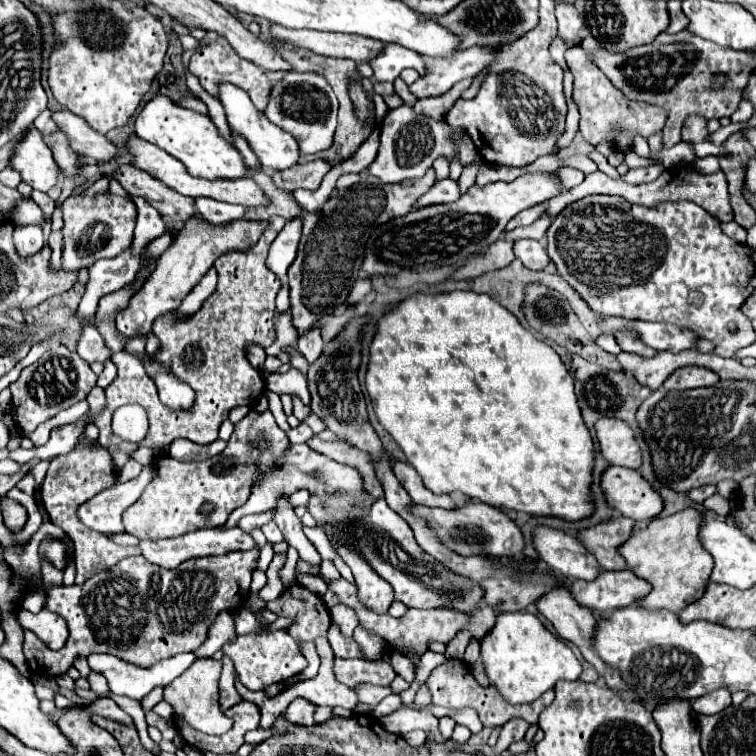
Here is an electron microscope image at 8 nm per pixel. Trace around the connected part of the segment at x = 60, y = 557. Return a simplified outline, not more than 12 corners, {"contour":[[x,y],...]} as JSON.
{"contour":[[45,537],[39,557],[59,571],[67,559],[63,541]]}

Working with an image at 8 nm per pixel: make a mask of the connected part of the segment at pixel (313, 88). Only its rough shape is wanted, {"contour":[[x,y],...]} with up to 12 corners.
{"contour":[[293,71],[265,117],[303,153],[333,145],[337,97],[321,75]]}

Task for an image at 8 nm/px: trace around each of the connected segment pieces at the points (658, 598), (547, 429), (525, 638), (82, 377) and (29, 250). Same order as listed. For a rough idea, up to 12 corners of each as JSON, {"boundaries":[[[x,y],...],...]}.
{"boundaries":[[[703,513],[653,519],[621,547],[653,585],[641,607],[679,613],[705,593]],[[417,293],[365,385],[433,493],[579,521],[573,377],[491,297]],[[503,613],[481,641],[509,703],[535,701],[581,663],[531,613]],[[63,345],[9,385],[13,419],[31,433],[83,401],[97,375]],[[19,225],[13,231],[15,251],[31,257],[43,247],[39,225]]]}

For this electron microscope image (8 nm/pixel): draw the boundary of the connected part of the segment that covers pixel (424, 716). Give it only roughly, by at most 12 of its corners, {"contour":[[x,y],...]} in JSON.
{"contour":[[401,707],[379,719],[389,733],[423,729],[433,743],[445,743],[439,719],[429,711]]}

